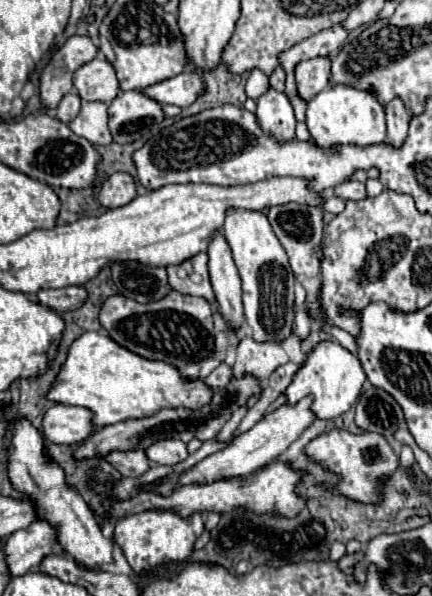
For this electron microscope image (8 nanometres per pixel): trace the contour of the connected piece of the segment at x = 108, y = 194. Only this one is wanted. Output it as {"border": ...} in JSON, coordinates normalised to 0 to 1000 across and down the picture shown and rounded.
{"border":[[[262,290],[229,320],[229,341],[248,351],[294,344],[317,327],[317,310],[294,290]]]}

